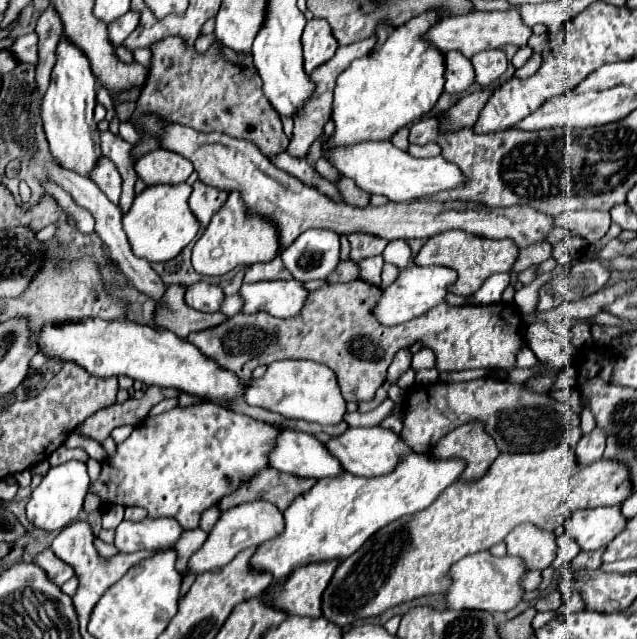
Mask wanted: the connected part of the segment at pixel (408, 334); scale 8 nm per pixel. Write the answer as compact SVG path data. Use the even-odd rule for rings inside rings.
M365 280L325 284L325 288L311 292L305 312L293 320L277 320L269 314L239 312L215 328L191 332L187 340L223 368L237 372L243 380L251 378L257 366L269 366L275 360L307 358L323 362L337 372L337 380L347 402L371 400L375 390L385 382L387 368L397 350L415 342L421 342L425 348L435 352L439 372L515 368L515 358L525 344L523 318L515 302L497 302L489 306L439 304L433 308L433 312L427 312L417 320L409 320L399 326L383 326L373 314L381 294L383 292L379 286Z

